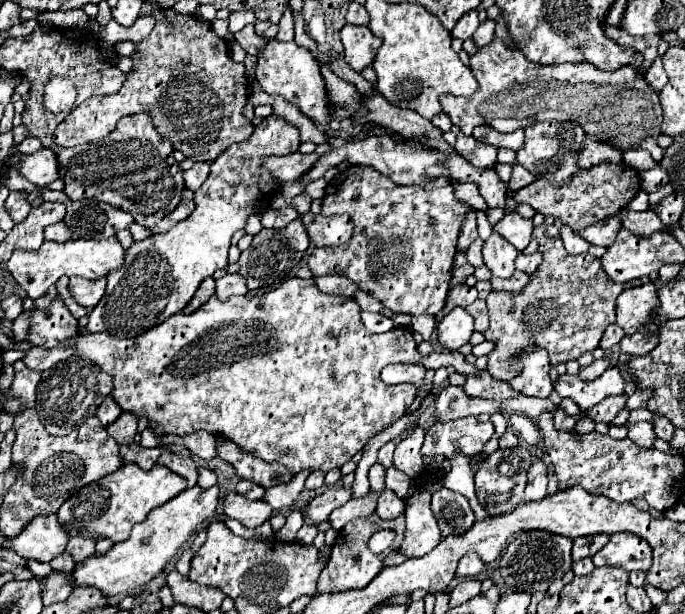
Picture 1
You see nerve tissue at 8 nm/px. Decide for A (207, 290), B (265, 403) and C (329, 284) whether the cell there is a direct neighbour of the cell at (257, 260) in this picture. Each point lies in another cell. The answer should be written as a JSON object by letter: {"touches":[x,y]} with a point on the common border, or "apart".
{"A":"apart","B":{"touches":[268,287]},"C":"apart"}

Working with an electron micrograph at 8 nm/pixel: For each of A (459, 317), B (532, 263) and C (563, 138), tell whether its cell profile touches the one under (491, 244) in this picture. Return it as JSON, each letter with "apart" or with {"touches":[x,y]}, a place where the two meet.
{"A":"apart","B":{"touches":[514,261]},"C":"apart"}

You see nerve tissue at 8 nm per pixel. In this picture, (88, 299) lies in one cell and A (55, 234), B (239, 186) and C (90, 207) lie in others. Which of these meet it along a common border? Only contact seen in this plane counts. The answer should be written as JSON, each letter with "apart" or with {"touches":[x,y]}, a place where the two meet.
{"A":"apart","B":{"touches":[102,294]},"C":"apart"}

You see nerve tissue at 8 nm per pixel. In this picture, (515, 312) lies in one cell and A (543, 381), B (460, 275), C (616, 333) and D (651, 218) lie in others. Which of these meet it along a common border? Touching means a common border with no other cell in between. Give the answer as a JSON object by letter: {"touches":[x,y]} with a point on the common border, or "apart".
{"A":{"touches":[528,352]},"B":"apart","C":{"touches":[602,333]},"D":"apart"}

